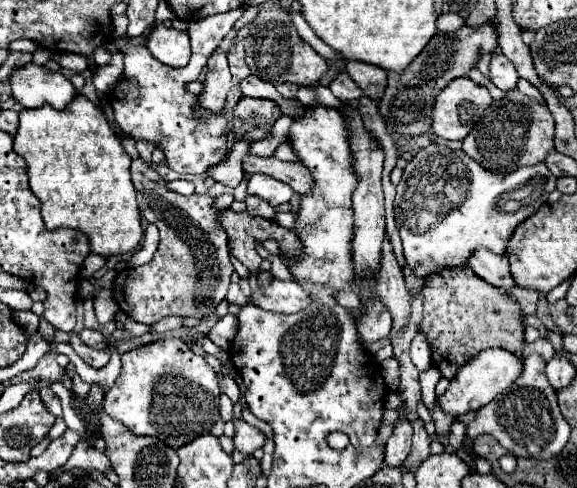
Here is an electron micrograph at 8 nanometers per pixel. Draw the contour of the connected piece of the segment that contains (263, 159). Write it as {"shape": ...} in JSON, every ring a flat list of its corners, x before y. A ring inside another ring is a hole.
{"shape":[[246,154,242,158,242,170,248,174,268,174,276,180,282,180,286,184,290,184,290,188,296,194,306,194,310,188,314,188,312,180,310,180,310,172,306,172,306,168,302,168,300,162,282,162,276,156,252,156]]}

